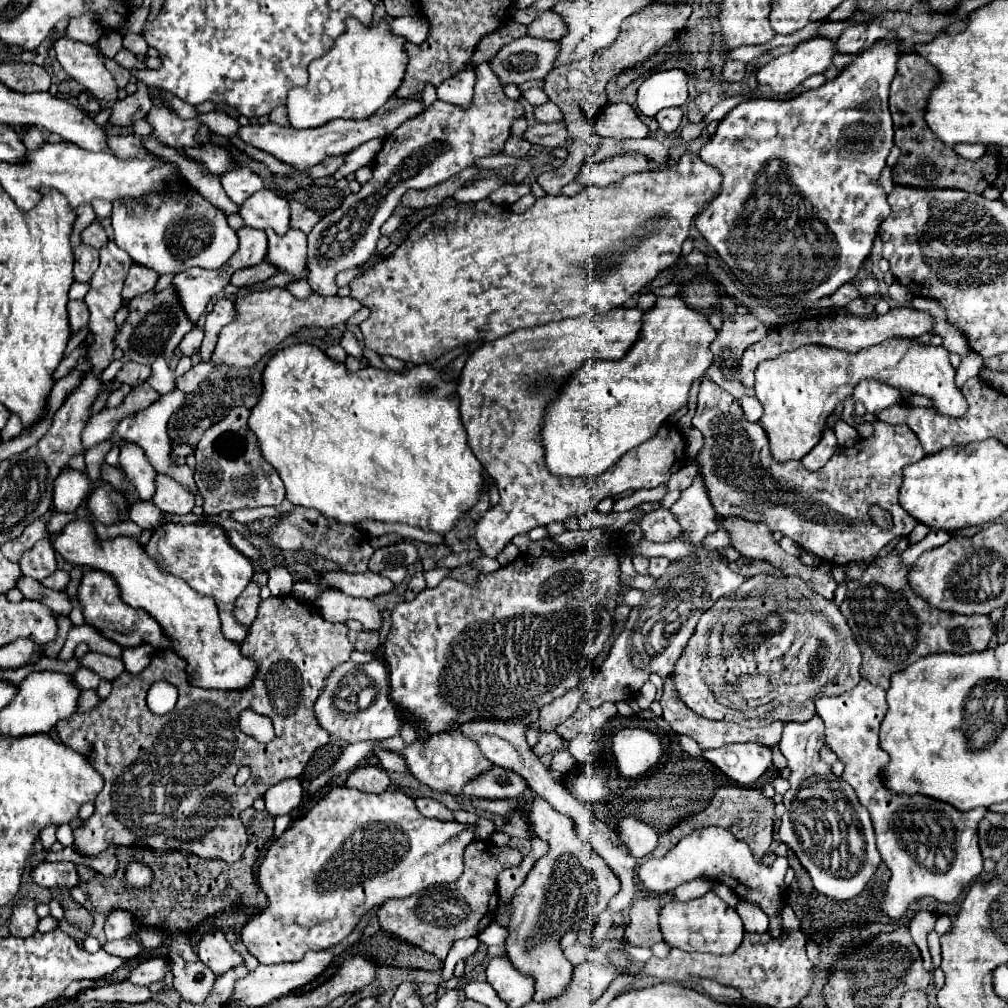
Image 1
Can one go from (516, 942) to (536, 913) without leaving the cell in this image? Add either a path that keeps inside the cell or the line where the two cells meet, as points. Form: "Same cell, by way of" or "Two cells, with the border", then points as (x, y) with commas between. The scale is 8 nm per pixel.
Same cell, by way of (528, 927)

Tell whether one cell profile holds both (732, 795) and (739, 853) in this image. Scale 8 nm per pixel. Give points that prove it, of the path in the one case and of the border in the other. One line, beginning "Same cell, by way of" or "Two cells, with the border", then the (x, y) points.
Two cells, with the border (660, 857), (670, 852), (688, 834), (709, 827), (719, 827), (719, 829), (729, 830), (735, 839), (746, 842), (754, 858), (762, 861)

